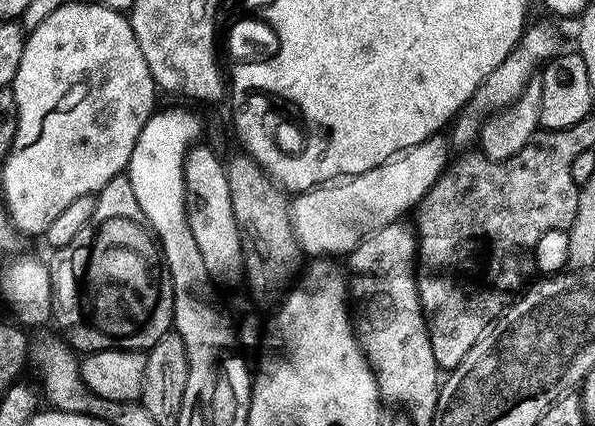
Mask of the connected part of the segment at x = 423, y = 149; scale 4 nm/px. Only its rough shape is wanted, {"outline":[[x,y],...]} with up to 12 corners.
{"outline":[[439,135],[302,190],[304,254],[350,254],[414,210],[449,164]]}

